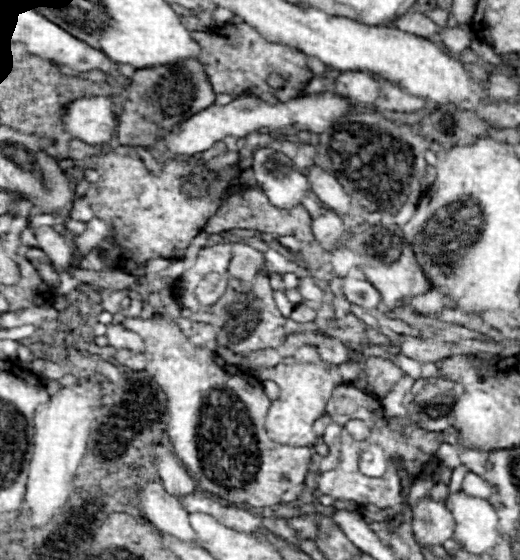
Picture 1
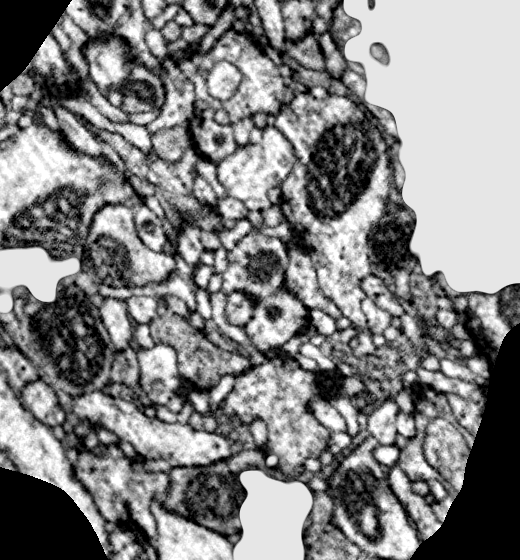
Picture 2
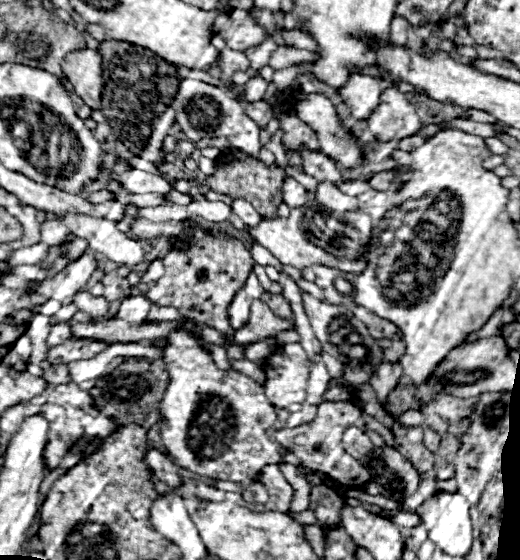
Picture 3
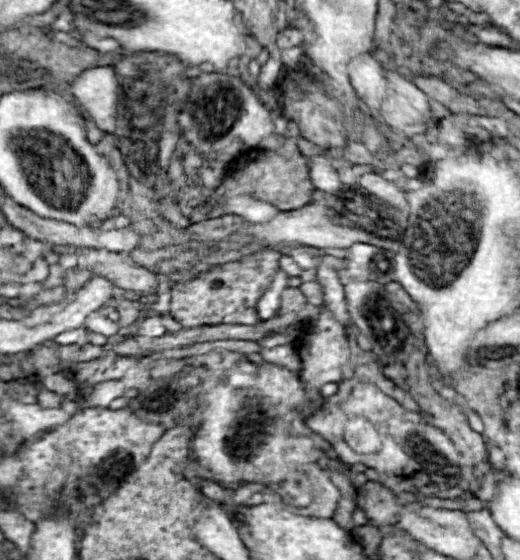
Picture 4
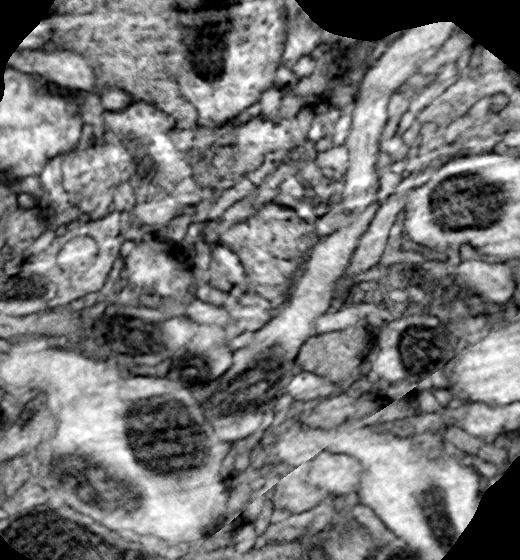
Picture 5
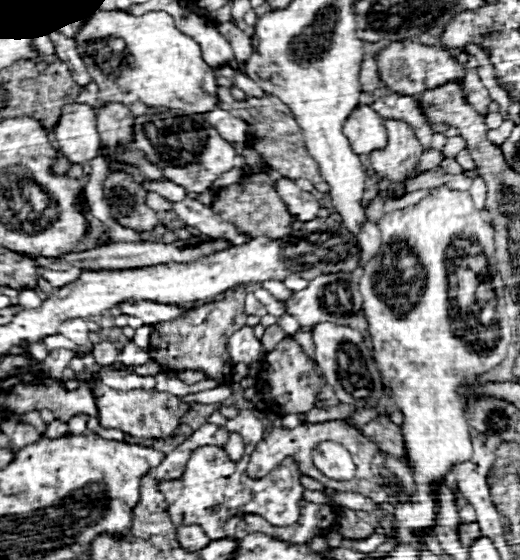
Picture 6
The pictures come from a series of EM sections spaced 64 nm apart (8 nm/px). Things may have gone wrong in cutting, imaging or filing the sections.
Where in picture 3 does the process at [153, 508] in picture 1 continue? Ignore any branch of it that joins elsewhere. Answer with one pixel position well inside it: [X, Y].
[170, 514]

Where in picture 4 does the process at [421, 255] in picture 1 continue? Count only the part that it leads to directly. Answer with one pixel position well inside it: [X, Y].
[473, 255]

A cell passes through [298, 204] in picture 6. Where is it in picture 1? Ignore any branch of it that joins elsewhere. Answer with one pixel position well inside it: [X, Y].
[327, 229]

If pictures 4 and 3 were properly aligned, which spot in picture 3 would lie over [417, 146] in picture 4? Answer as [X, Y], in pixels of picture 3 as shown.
[395, 161]

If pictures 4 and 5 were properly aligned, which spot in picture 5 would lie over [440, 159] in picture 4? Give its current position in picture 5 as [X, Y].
[228, 499]

